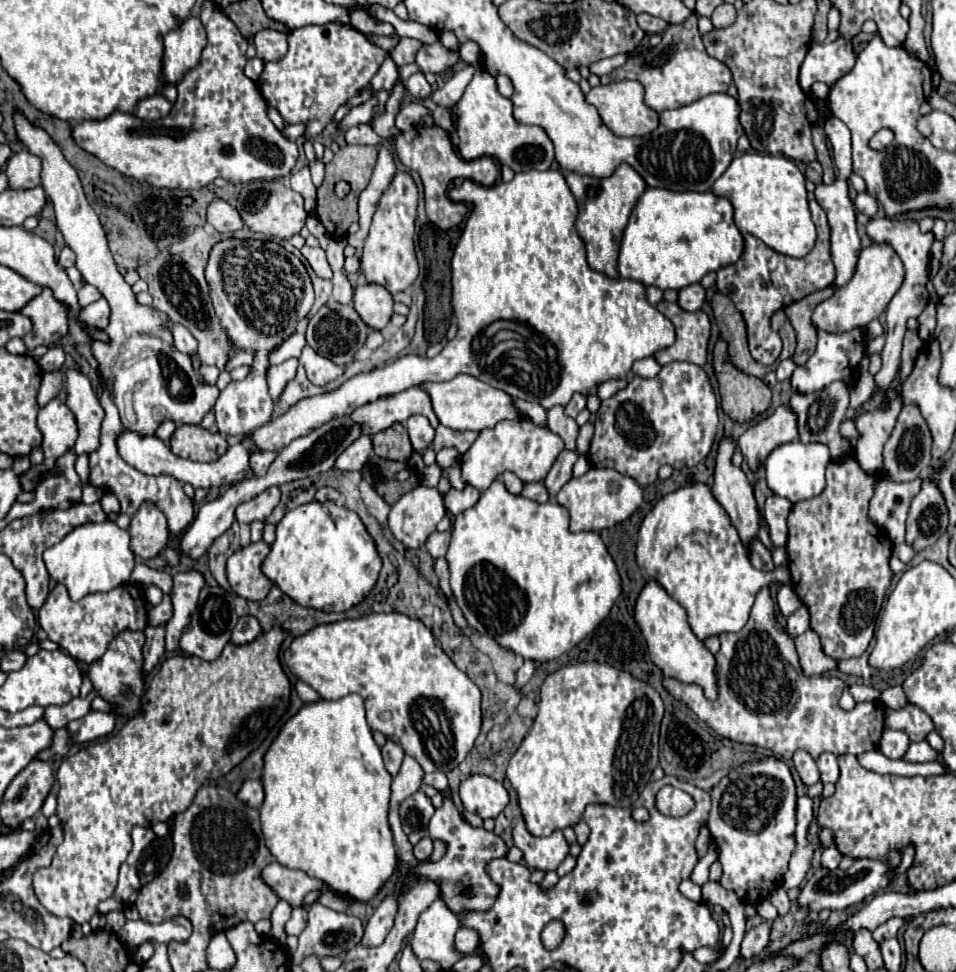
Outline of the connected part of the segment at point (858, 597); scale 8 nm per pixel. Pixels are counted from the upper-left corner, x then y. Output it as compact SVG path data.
M855 451L845 453L839 459L831 459L827 465L825 491L817 497L797 501L787 519L787 555L791 585L811 613L811 629L819 635L825 655L829 655L835 661L853 659L865 653L875 631L875 621L881 611L885 591L889 589L893 579L893 571L889 567L893 543L885 529L877 527L867 519L869 499L873 497L875 485L881 477L883 473L867 473L865 469L861 469Z

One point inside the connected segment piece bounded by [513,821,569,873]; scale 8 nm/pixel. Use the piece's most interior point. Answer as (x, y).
(544, 853)

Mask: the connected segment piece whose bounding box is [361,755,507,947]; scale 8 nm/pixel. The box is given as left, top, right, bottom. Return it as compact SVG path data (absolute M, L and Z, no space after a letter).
M405 755L403 765L401 765L401 769L395 775L393 785L391 785L391 811L389 811L389 823L391 823L391 829L393 829L393 837L395 837L395 845L397 845L397 851L399 851L401 867L399 867L399 875L397 875L397 881L395 881L395 889L381 901L381 905L375 909L375 913L369 919L369 923L365 925L365 935L363 935L361 945L373 947L373 945L381 945L383 943L383 939L387 937L387 933L391 931L391 927L395 923L395 915L397 915L397 909L399 909L399 897L401 897L409 877L427 877L427 879L435 881L439 885L441 899L445 901L445 905L455 915L465 913L465 911L489 911L493 907L495 899L499 897L501 887L489 877L487 863L493 861L493 859L505 857L507 855L507 845L493 831L469 825L461 817L457 807L451 803L451 799L443 799L443 807L435 811L435 815L431 817L431 827L429 827L431 839L439 839L439 841L445 843L445 847L447 847L445 855L439 861L419 861L413 855L413 845L409 843L407 835L401 829L399 807L411 793L415 793L421 787L421 777L423 777L421 765L413 757Z

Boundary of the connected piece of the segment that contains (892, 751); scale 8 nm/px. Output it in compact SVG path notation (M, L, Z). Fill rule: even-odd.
M885 729L883 731L883 737L881 737L881 743L879 743L879 749L885 757L889 759L901 759L903 753L907 751L907 745L909 745L909 737L905 731L897 731L897 729Z

